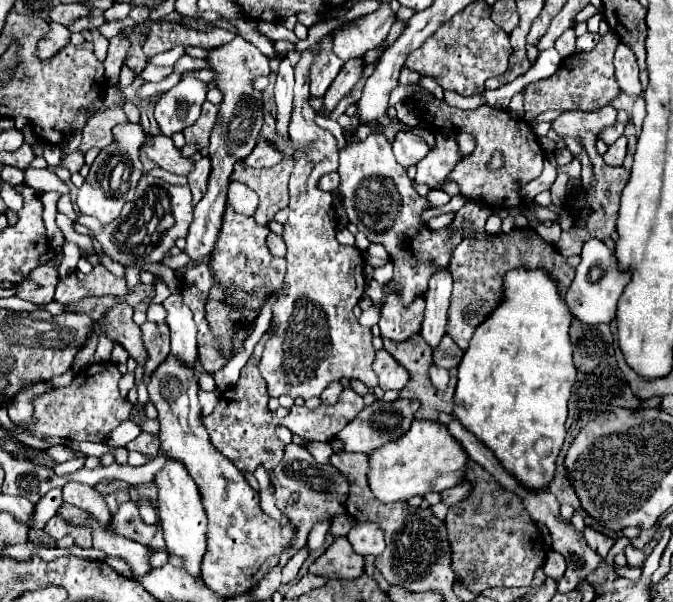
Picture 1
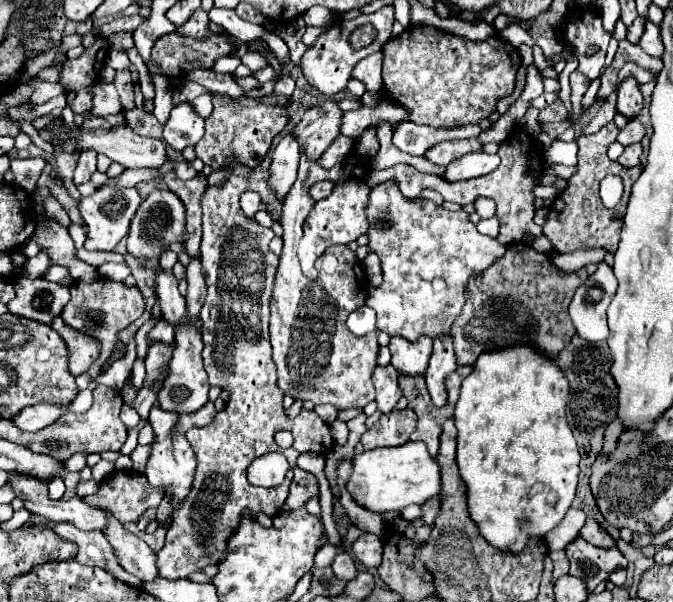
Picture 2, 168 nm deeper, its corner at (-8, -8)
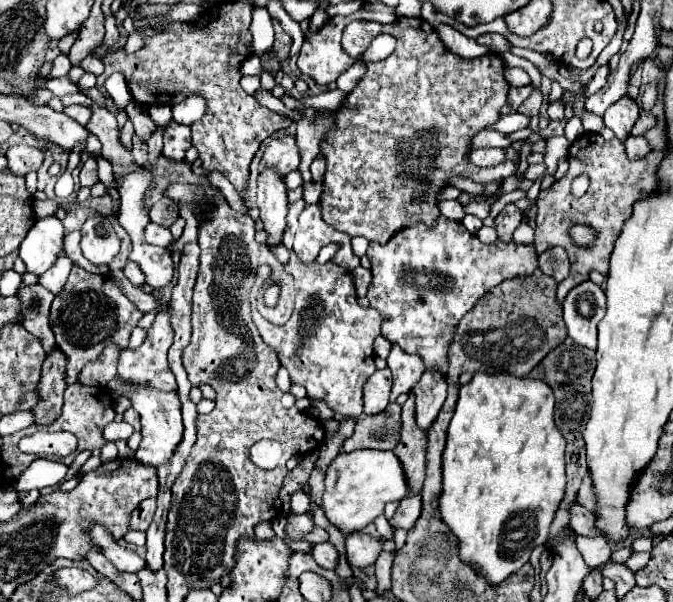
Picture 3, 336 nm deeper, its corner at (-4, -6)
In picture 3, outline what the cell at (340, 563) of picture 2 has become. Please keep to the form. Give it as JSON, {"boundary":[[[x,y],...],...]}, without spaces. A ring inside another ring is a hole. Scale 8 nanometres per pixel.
{"boundary":[[[330,542],[316,544],[316,546],[312,548],[312,556],[314,556],[314,560],[316,560],[322,568],[334,570],[334,568],[338,566],[338,550],[336,550],[334,544],[330,544]]]}

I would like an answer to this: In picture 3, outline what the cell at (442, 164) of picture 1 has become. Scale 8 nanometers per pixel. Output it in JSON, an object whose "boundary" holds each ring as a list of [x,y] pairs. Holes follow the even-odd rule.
{"boundary":[[[484,148],[484,150],[472,150],[468,154],[468,162],[478,166],[478,168],[490,168],[496,166],[504,160],[504,150],[502,148]]]}

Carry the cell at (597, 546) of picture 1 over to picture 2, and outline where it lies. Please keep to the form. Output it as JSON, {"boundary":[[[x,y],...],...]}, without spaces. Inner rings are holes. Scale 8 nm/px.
{"boundary":[[[588,518],[588,520],[586,520],[580,536],[582,536],[586,542],[596,544],[596,546],[600,546],[600,548],[612,548],[612,546],[616,546],[614,538],[612,538],[594,518]]]}

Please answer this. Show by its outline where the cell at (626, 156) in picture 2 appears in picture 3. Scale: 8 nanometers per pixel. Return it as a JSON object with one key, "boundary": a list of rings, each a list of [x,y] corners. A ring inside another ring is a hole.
{"boundary":[[[644,136],[626,138],[626,140],[624,140],[624,146],[626,146],[626,156],[628,156],[630,160],[638,160],[638,158],[642,158],[642,156],[646,156],[646,154],[650,152],[648,142],[646,142]]]}

